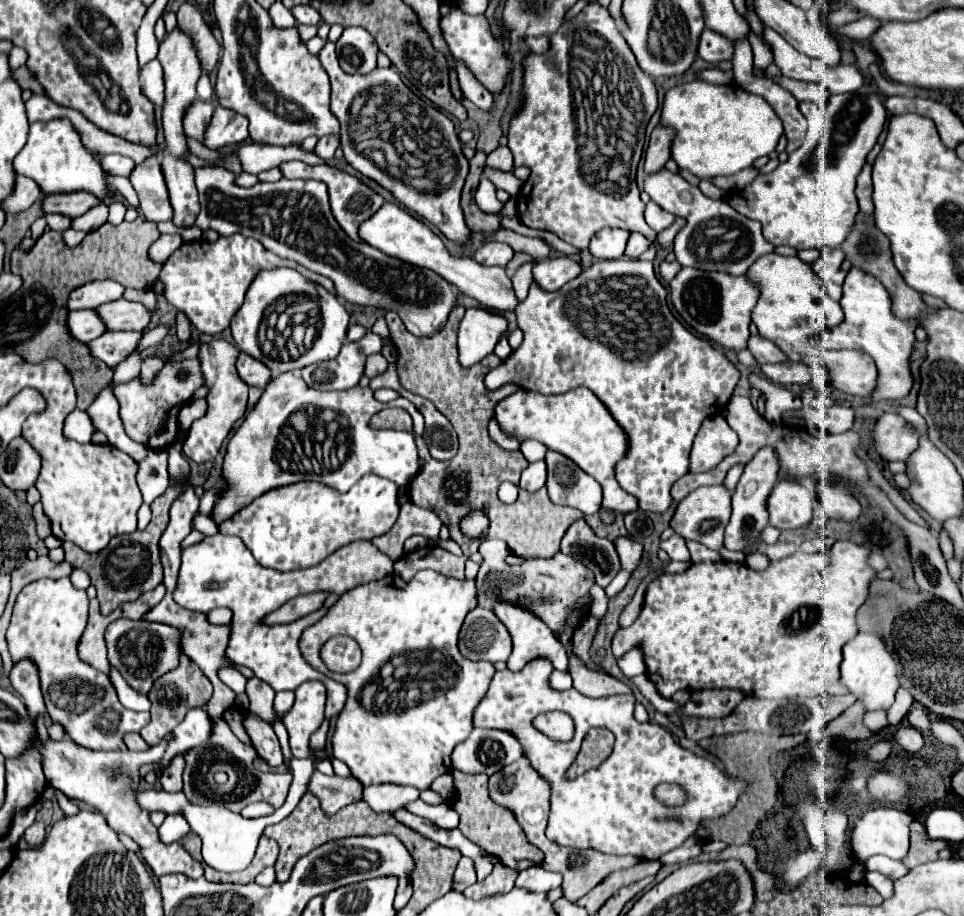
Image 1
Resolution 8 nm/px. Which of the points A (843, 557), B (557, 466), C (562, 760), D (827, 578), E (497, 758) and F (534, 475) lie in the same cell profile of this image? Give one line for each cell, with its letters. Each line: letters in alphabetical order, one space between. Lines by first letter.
A D
B
C
E
F

